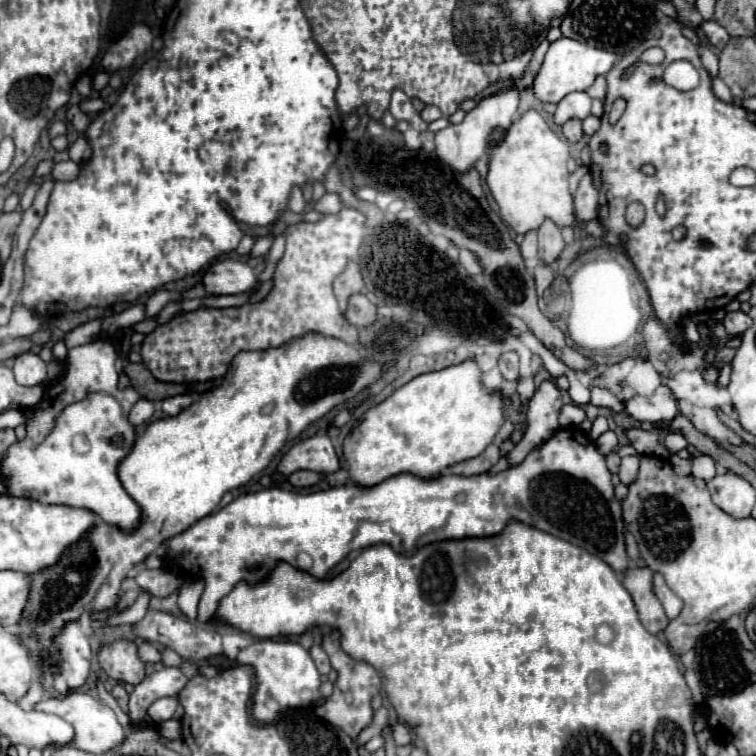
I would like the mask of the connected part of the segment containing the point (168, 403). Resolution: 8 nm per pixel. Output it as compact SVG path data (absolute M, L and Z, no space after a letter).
M175 395L171 399L163 401L163 413L165 415L177 415L179 411L183 411L185 407L189 407L193 401L189 395Z

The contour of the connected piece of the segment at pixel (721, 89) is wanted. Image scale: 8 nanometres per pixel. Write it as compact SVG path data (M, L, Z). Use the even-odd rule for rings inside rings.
M719 77L713 79L713 91L715 91L715 95L717 95L721 101L725 101L725 103L731 103L731 101L733 101L733 95L731 95L729 87L727 87L727 85L723 83L723 79L719 79Z

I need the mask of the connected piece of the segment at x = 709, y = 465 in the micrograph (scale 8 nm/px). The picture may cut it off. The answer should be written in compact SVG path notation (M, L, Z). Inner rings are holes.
M709 455L693 457L693 477L705 479L705 481L715 477L715 461Z

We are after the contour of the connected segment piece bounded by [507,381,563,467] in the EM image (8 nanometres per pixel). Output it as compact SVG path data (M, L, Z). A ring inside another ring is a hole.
M545 381L533 395L533 399L527 405L527 435L523 437L523 443L515 445L515 449L509 451L507 461L509 465L519 465L529 451L545 443L555 431L559 431L559 409L561 409L561 391L555 383Z

